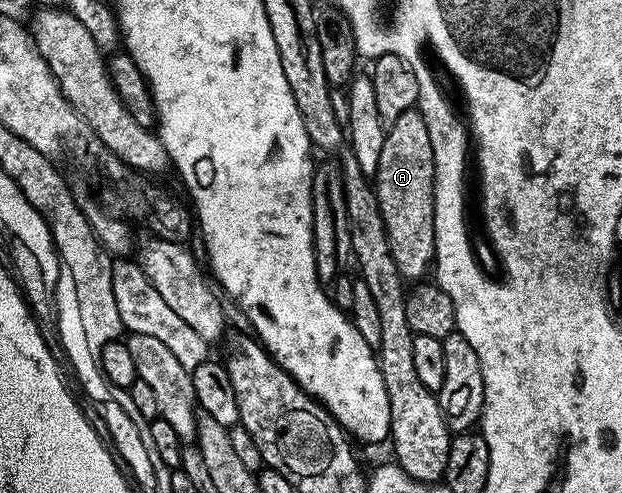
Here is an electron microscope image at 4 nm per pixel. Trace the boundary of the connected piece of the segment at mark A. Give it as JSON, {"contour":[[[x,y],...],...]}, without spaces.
{"contour":[[[420,108],[403,110],[395,122],[385,129],[383,150],[380,151],[378,170],[375,175],[375,191],[379,210],[383,216],[383,226],[387,230],[387,238],[391,246],[391,258],[395,258],[395,266],[406,281],[417,282],[425,271],[435,264],[437,247],[435,246],[435,210],[439,206],[437,185],[435,183],[435,158],[431,150],[431,136],[427,134],[427,122]]]}

